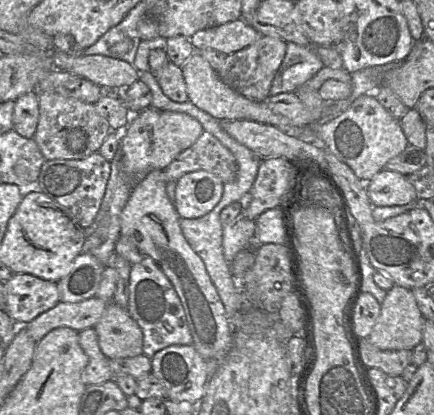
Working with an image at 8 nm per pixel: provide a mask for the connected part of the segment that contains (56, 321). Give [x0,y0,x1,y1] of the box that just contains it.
[24,296,109,343]

